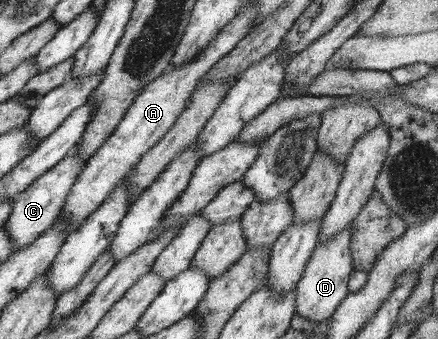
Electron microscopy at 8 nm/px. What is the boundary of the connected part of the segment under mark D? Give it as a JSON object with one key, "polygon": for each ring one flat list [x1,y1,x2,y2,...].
{"polygon":[[352,224,344,228,343,232,336,234,334,238,318,243,316,250,312,252,312,258,309,259,307,271,294,289,296,292,296,312,299,316,314,323,328,320,336,311,337,306,345,300,350,293,348,289,350,275,355,271,351,244]]}

